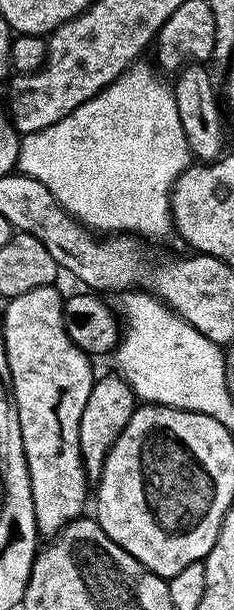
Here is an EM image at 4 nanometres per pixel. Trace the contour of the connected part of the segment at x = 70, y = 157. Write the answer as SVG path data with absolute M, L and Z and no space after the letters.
M134 64L91 100L55 124L21 138L17 157L20 173L39 180L59 205L78 222L94 232L124 232L142 239L165 238L174 233L173 209L169 195L178 174L191 165L189 145L179 124L173 87L157 79L158 71Z

